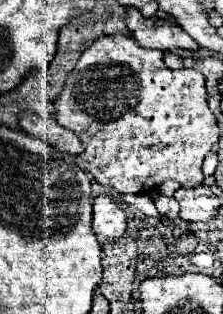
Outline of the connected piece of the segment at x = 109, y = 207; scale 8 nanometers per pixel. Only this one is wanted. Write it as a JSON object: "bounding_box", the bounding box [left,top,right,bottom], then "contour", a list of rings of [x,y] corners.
{"bounding_box":[93,194,127,238],"contour":[[[101,194],[93,200],[93,232],[97,236],[119,238],[125,234],[127,218],[125,212],[109,194]]]}

